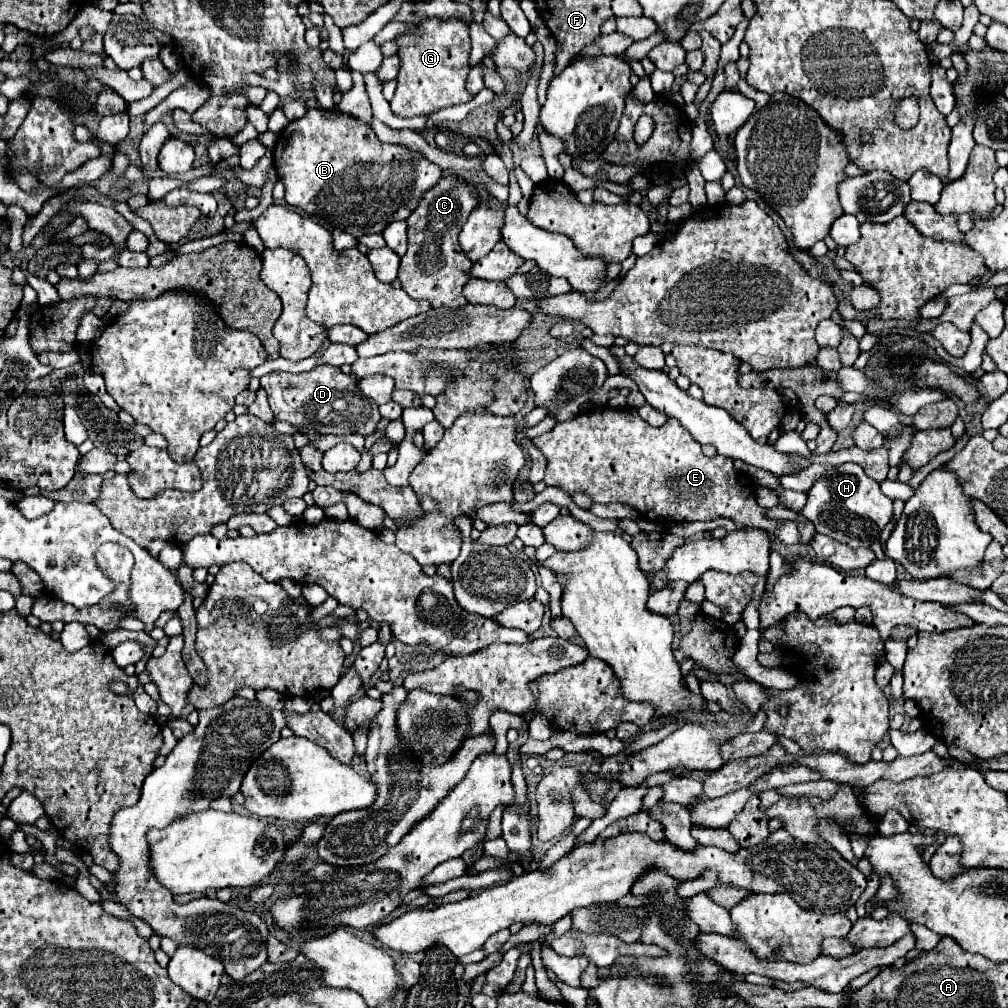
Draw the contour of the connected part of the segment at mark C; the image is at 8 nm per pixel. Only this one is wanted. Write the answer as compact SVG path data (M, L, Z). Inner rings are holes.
M445 173L437 185L433 185L417 209L409 215L409 249L401 257L399 281L403 291L413 299L425 299L433 309L437 307L463 307L467 299L461 289L471 279L471 265L463 249L459 247L459 231L467 221L469 213L477 207L477 187L465 183L453 173Z

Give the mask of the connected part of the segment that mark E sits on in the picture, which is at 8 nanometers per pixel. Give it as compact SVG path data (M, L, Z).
M609 405L593 407L587 413L579 413L575 419L565 423L557 423L551 431L533 439L537 447L547 457L547 473L545 483L555 485L567 493L583 491L593 497L597 503L623 503L637 509L639 515L653 521L713 521L713 519L731 519L745 527L759 527L767 533L781 539L785 545L795 545L801 541L801 533L793 521L785 521L779 525L777 519L767 517L767 509L759 507L755 495L749 487L749 479L741 473L735 473L733 459L715 455L705 457L701 445L693 439L693 435L677 423L677 419L667 419L661 427L651 427L645 423L637 409L623 407L613 409Z

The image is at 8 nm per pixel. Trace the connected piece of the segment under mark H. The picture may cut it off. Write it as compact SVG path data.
M843 463L813 483L807 491L807 505L801 513L815 525L817 533L853 549L861 549L871 547L871 543L879 539L879 533L893 517L893 501L881 493L879 483L873 481L861 465Z

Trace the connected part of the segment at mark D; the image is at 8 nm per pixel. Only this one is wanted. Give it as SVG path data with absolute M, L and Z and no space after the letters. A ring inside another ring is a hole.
M319 365L309 373L269 373L261 377L261 387L269 395L269 405L277 421L287 421L297 429L311 427L321 435L349 435L359 433L363 437L377 429L381 419L379 405L359 391L359 379L341 373L339 367Z

